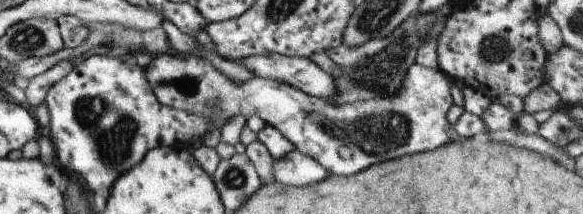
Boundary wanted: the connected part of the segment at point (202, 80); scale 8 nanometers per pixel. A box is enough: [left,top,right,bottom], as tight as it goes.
[86,23,454,175]

